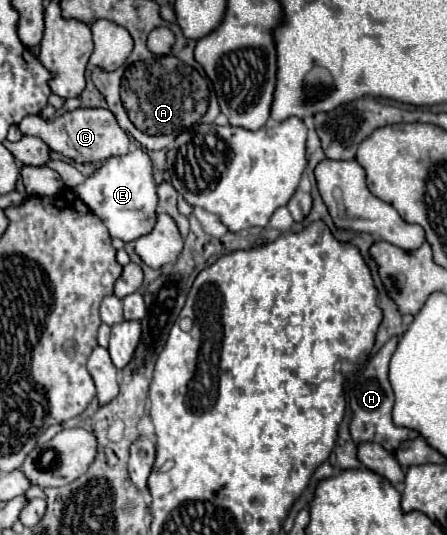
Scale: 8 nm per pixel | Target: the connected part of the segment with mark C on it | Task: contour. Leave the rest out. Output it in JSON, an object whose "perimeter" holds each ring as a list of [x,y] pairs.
{"perimeter":[[[79,108],[65,112],[55,120],[43,120],[41,116],[27,116],[19,124],[19,130],[29,136],[41,138],[49,150],[59,152],[67,160],[79,164],[97,164],[109,160],[111,156],[125,156],[129,152],[129,136],[119,128],[115,116],[103,108]]]}

